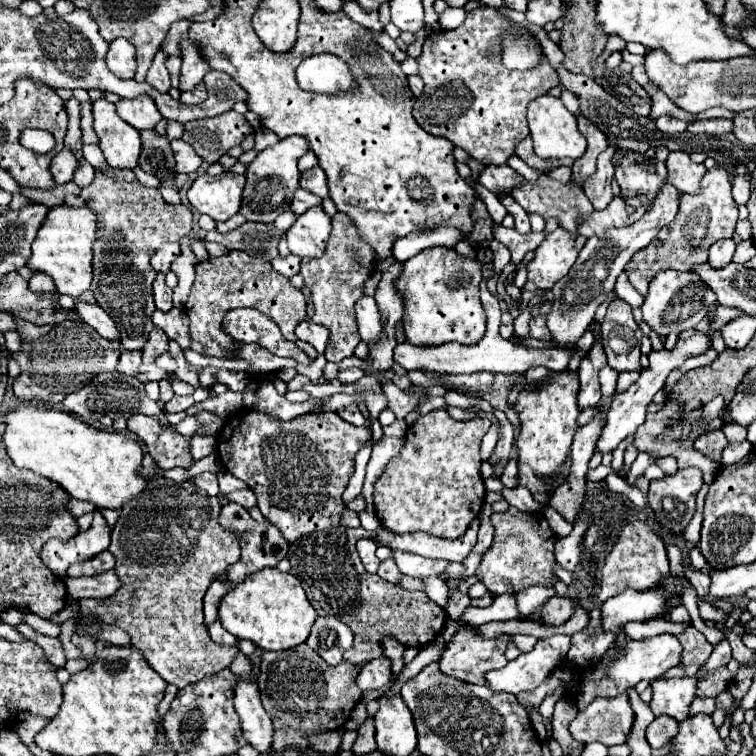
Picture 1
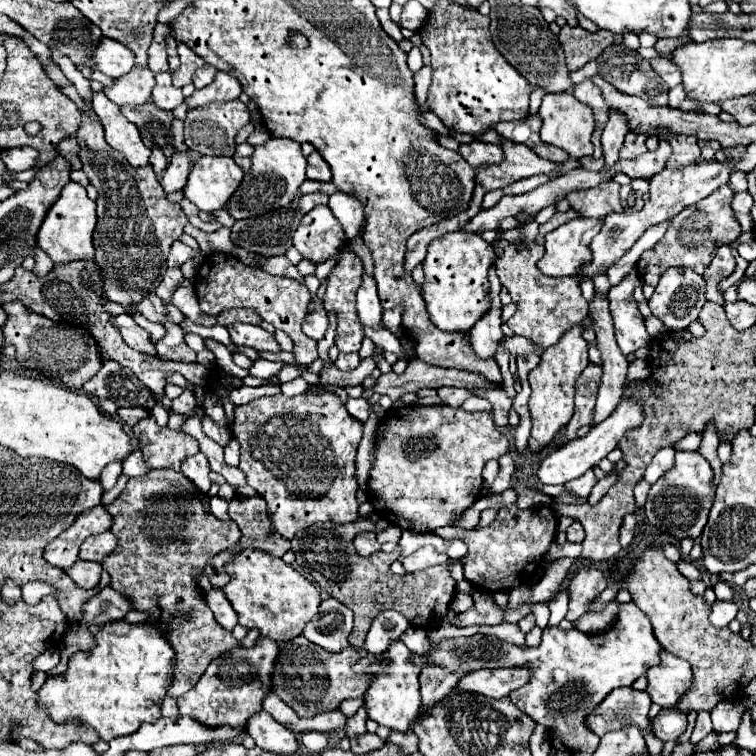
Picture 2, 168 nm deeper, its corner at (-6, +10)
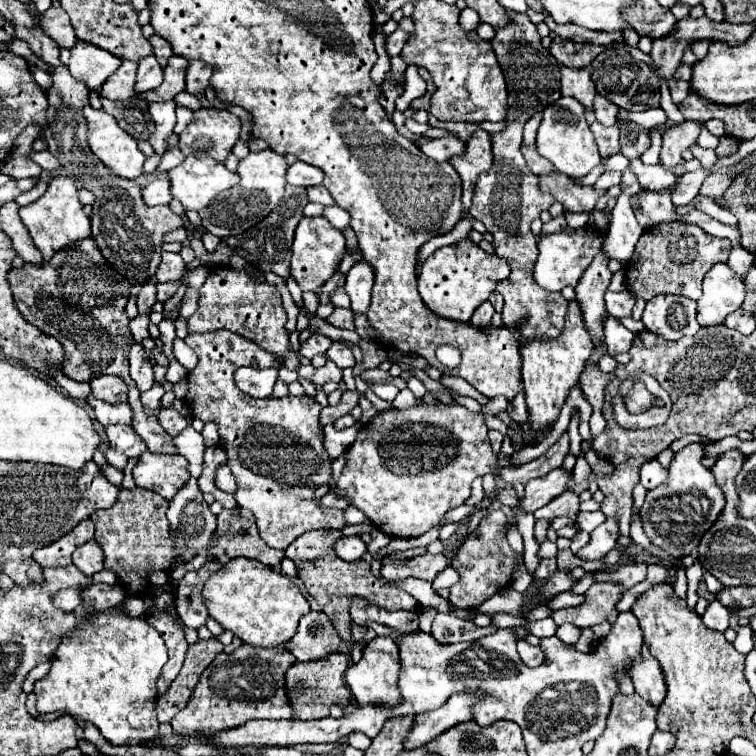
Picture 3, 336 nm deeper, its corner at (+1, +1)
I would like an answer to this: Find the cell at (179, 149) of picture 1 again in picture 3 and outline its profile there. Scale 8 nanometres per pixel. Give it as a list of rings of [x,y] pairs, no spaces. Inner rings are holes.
[[[157,179],[153,185],[143,187],[141,189],[141,195],[143,195],[143,203],[149,205],[149,207],[163,205],[163,203],[169,203],[173,199],[167,179]]]

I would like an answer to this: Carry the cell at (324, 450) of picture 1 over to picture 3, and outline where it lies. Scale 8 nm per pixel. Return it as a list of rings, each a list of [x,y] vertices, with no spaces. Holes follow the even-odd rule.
[[[211,331],[211,333],[191,333],[185,339],[185,343],[199,357],[195,369],[189,371],[189,391],[187,391],[185,403],[193,417],[197,417],[205,423],[209,423],[209,421],[217,423],[219,435],[221,435],[221,439],[225,439],[227,465],[239,485],[235,499],[241,507],[249,509],[255,515],[257,531],[259,531],[261,539],[273,549],[287,549],[305,531],[321,529],[321,527],[341,529],[345,525],[343,511],[317,507],[317,501],[313,495],[317,487],[329,483],[329,479],[331,479],[331,459],[325,453],[323,431],[319,429],[321,405],[306,394],[301,397],[287,395],[281,399],[275,399],[275,397],[253,399],[253,397],[245,395],[235,385],[235,377],[233,377],[239,367],[261,369],[277,366],[274,361],[276,359],[271,353],[257,347],[249,339],[243,339],[231,331]]]

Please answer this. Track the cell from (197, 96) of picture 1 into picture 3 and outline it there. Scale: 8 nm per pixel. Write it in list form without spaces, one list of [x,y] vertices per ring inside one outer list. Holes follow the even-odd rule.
[[[191,59],[187,65],[187,93],[197,95],[201,101],[205,101],[205,87],[209,85],[213,67],[207,65],[201,59]]]

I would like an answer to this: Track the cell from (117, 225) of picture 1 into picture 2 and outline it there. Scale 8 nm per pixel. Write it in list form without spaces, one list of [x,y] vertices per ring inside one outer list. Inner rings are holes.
[[[82,114],[82,124],[76,136],[82,142],[82,170],[86,172],[90,184],[98,190],[94,260],[104,278],[104,292],[108,300],[118,302],[128,310],[128,314],[134,314],[144,296],[148,296],[162,282],[162,272],[168,268],[166,258],[170,244],[180,238],[188,218],[180,204],[168,202],[152,166],[134,168],[126,164],[124,168],[124,156],[106,144],[104,130],[98,120]],[[82,134],[86,134],[84,142]]]

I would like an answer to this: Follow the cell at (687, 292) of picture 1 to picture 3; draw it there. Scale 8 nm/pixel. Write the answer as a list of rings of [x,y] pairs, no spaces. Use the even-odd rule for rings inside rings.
[[[657,295],[645,305],[641,321],[647,331],[663,337],[665,341],[677,341],[699,331],[695,313],[697,303],[687,297]]]

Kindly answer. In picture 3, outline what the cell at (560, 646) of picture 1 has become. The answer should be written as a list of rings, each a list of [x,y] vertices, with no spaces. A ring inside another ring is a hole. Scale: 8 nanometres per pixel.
[[[457,693],[439,709],[417,715],[415,727],[411,727],[411,733],[407,735],[407,745],[403,745],[403,749],[405,751],[417,749],[419,745],[425,745],[427,741],[435,739],[447,729],[463,721],[469,721],[473,703],[475,703],[475,693]]]

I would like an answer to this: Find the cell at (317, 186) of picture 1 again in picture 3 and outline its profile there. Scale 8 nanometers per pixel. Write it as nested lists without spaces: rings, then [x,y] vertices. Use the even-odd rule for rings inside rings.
[[[295,161],[287,169],[287,181],[291,185],[301,185],[301,187],[313,187],[323,181],[323,171],[319,167],[313,167],[303,161]]]

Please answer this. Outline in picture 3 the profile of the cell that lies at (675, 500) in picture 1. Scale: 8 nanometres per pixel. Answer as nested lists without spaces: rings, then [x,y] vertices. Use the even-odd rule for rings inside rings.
[[[693,443],[681,449],[679,453],[675,453],[667,481],[651,489],[641,507],[641,519],[647,537],[657,547],[669,551],[675,559],[689,555],[699,545],[703,533],[717,521],[725,505],[723,489],[719,489],[711,469],[703,465],[703,459],[705,459],[705,451],[701,443]]]

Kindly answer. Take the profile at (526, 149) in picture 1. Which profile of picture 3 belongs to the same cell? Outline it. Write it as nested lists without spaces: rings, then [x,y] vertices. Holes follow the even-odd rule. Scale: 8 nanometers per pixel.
[[[539,113],[525,123],[525,129],[523,129],[523,145],[521,145],[523,157],[525,157],[529,169],[535,175],[543,175],[543,173],[549,173],[553,169],[553,165],[545,157],[541,157],[537,153],[537,149],[535,149],[535,135],[537,135],[539,123],[541,123],[541,115]]]

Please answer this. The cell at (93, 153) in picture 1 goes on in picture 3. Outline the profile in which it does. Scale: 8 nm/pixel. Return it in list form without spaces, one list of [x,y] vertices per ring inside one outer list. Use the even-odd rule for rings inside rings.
[[[29,61],[29,69],[33,71],[33,77],[35,77],[35,81],[47,91],[49,89],[49,81],[51,81],[51,77],[49,77],[49,73],[47,71],[43,71],[43,69],[39,69],[33,61]]]

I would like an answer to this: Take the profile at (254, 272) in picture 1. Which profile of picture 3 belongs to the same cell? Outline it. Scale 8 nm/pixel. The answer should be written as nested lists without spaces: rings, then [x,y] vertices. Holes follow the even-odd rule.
[[[213,267],[205,285],[199,289],[197,311],[189,317],[191,333],[207,333],[226,329],[251,339],[255,345],[269,353],[285,355],[285,367],[297,369],[299,357],[289,349],[289,335],[285,331],[287,313],[281,305],[281,293],[269,283],[255,281],[251,273],[233,267]]]

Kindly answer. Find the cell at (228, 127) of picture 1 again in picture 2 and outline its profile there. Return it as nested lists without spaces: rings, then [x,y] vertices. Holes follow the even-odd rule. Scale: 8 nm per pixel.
[[[234,100],[234,102],[224,102],[224,104],[210,104],[204,108],[194,108],[188,110],[186,122],[184,122],[184,136],[186,136],[186,146],[192,152],[198,154],[208,154],[208,156],[234,156],[234,136],[240,132],[250,122],[250,112],[244,102]]]

